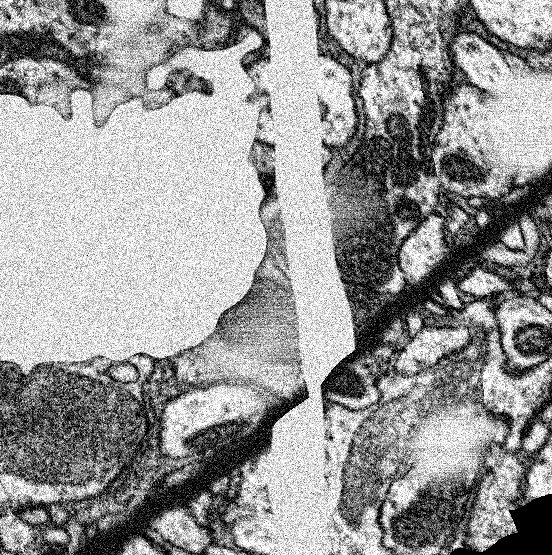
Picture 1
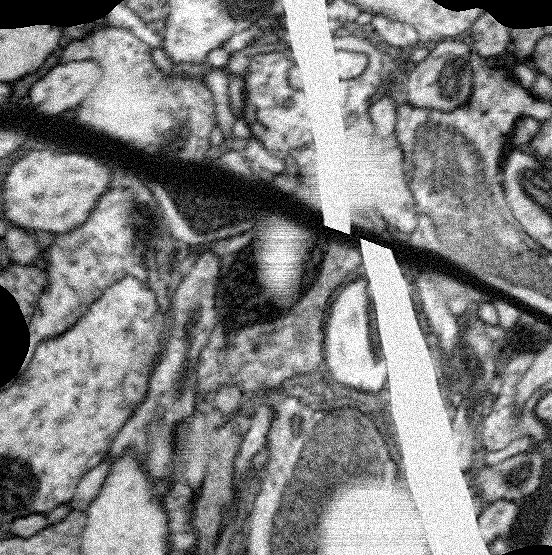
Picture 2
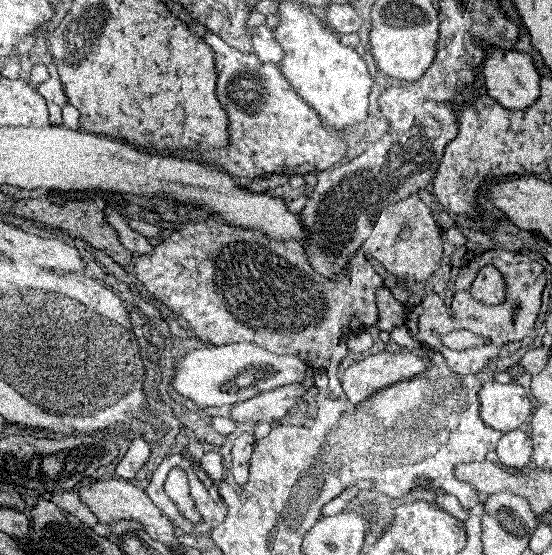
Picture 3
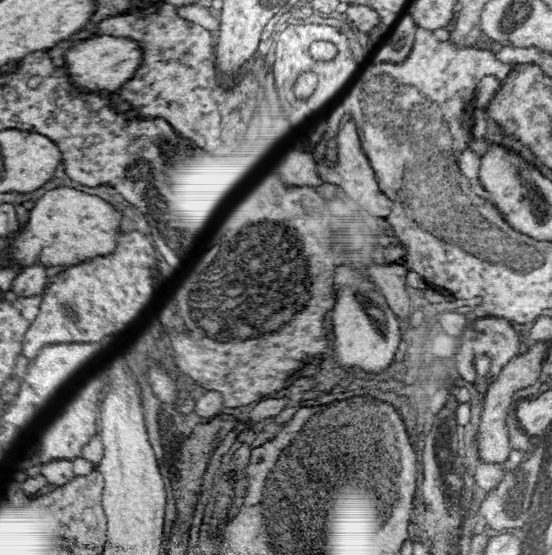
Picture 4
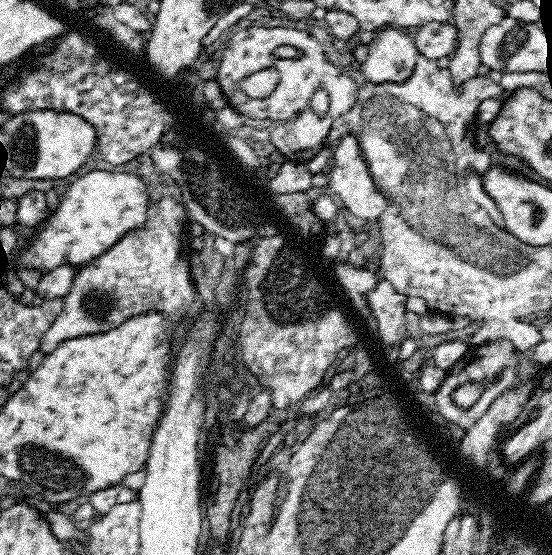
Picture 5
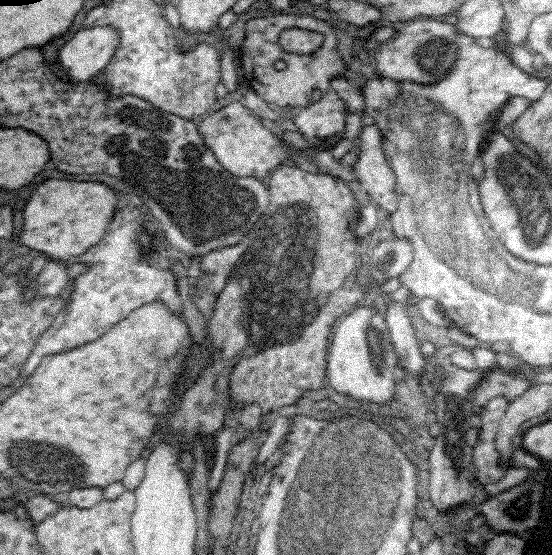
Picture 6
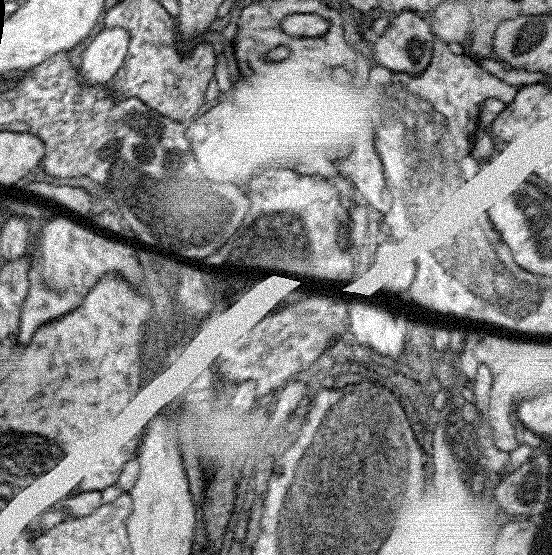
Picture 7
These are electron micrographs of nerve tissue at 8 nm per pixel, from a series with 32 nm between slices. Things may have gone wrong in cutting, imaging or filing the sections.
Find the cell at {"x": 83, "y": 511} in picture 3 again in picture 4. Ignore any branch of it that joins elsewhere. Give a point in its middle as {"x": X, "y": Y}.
{"x": 487, "y": 475}

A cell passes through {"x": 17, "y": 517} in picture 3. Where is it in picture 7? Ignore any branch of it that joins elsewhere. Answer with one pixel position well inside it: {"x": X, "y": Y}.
{"x": 516, "y": 542}

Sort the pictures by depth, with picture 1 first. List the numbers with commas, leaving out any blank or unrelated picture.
1, 2, 6, 7, 4, 5, 3

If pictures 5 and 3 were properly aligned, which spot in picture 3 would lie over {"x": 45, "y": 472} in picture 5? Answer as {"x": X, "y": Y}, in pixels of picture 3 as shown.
{"x": 78, "y": 31}

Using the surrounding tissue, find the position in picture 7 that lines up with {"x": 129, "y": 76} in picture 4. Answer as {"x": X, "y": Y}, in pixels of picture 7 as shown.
{"x": 117, "y": 66}

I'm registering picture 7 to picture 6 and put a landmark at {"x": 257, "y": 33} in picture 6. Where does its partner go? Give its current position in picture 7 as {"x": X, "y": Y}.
{"x": 255, "y": 21}

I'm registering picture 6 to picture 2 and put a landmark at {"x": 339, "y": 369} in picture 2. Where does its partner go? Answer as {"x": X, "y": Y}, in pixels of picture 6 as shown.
{"x": 340, "y": 387}

